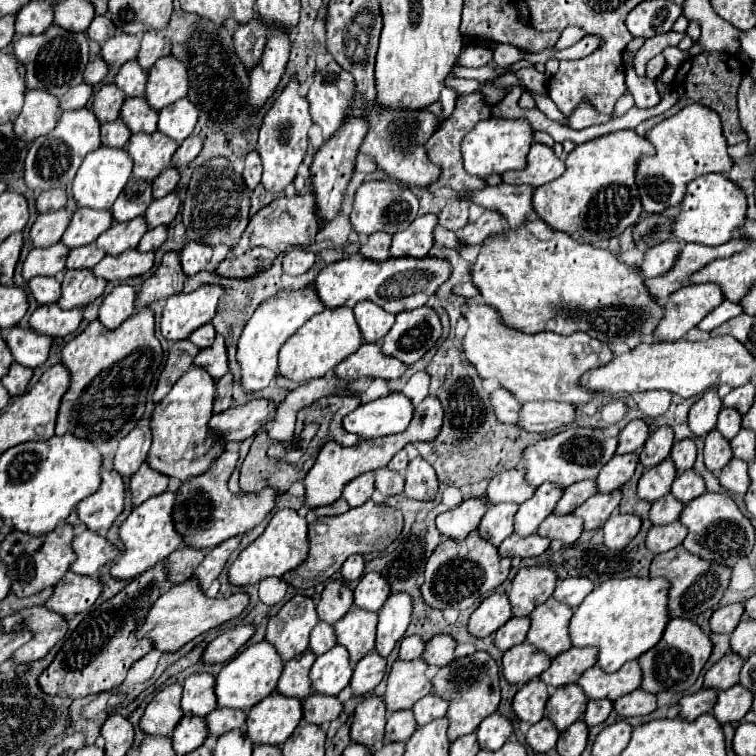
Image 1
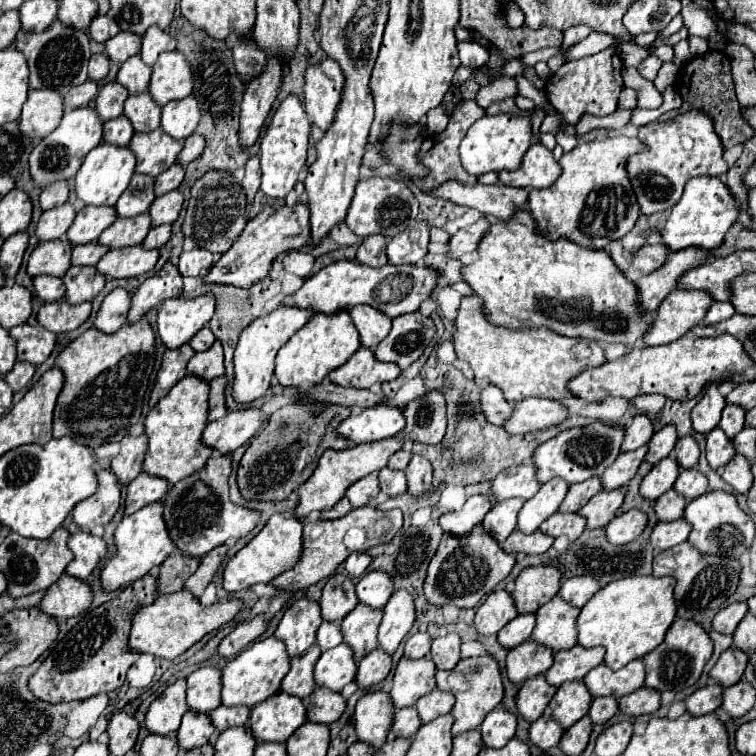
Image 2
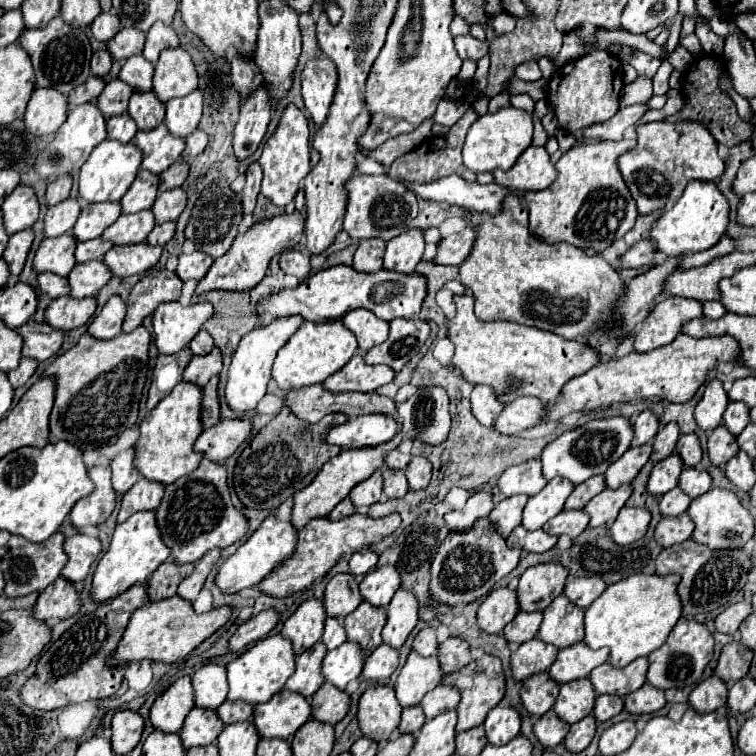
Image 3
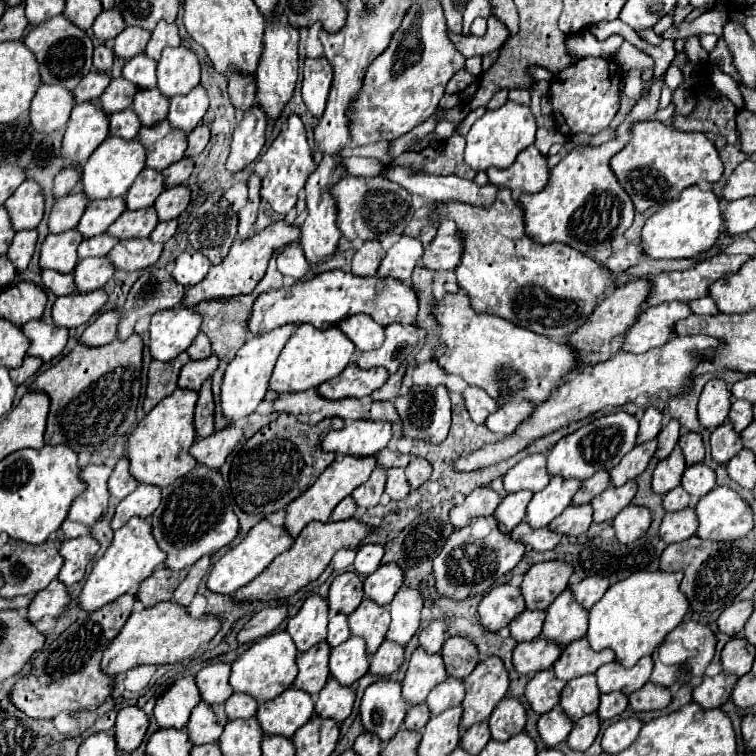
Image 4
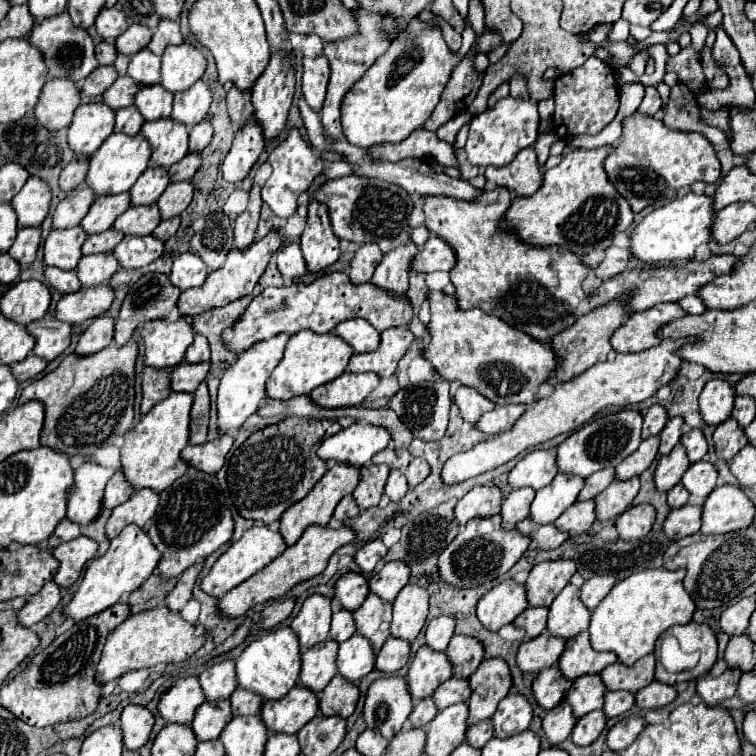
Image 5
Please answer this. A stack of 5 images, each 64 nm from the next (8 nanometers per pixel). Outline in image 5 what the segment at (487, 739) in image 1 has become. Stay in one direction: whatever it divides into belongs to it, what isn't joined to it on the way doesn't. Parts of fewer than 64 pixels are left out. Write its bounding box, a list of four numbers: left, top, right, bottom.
[492,694,532,738]

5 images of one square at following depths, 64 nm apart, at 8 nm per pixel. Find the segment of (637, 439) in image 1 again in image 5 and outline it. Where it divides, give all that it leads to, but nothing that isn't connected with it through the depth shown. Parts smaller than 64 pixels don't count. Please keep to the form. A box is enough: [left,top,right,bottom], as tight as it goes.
[642,404,666,440]

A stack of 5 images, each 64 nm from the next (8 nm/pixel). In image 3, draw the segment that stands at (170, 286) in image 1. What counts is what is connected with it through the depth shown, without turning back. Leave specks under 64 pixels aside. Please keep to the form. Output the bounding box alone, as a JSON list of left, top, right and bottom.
[122,270,182,330]

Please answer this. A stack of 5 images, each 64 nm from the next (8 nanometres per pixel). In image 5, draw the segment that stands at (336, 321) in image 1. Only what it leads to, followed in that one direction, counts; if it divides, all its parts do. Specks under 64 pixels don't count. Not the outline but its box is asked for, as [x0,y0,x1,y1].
[266,330,354,400]

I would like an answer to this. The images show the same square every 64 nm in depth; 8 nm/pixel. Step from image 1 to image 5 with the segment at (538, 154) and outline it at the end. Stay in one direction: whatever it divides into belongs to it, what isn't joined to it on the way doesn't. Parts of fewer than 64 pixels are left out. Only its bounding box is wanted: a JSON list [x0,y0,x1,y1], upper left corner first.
[486,148,544,196]

